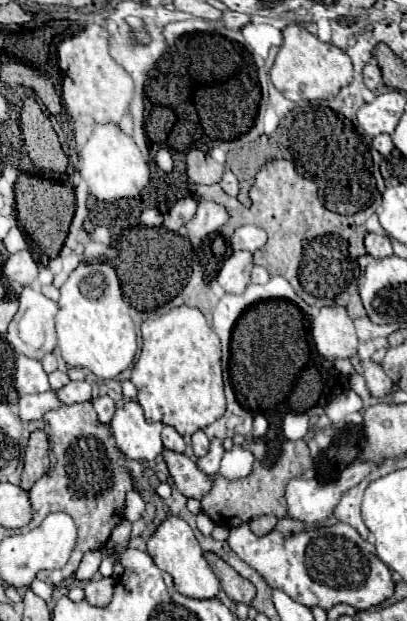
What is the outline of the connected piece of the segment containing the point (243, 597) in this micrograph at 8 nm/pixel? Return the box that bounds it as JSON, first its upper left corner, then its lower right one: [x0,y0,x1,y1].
[205,552,255,604]

